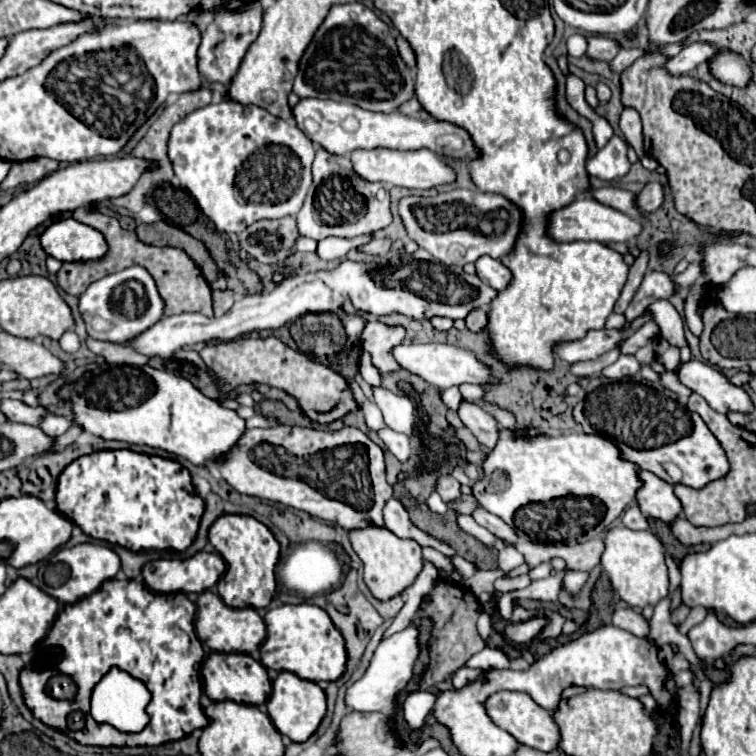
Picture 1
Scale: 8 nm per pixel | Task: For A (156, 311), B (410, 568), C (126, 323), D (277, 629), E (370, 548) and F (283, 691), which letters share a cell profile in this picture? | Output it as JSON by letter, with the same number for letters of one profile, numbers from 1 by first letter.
{"A":1,"B":2,"C":1,"D":3,"E":2,"F":4}

